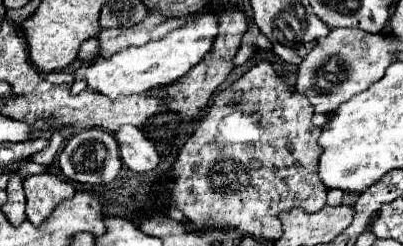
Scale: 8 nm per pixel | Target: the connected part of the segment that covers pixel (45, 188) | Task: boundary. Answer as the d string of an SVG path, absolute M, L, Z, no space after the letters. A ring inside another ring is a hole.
M42 173L24 179L26 193L26 217L32 225L42 225L56 205L74 197L74 187L68 181L60 181L56 175Z

